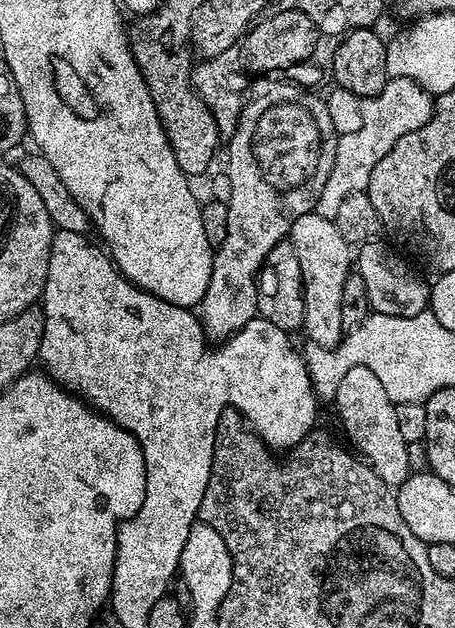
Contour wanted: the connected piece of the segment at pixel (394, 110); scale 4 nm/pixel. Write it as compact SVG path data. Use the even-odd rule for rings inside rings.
M389 78L386 88L373 98L362 101L362 128L358 132L346 132L336 139L336 155L332 174L326 180L326 188L322 188L320 201L316 203L315 213L324 218L335 219L338 216L338 207L345 202L350 192L365 192L370 184L370 172L410 132L422 128L432 115L434 105L433 95L423 90L414 80L405 78Z

